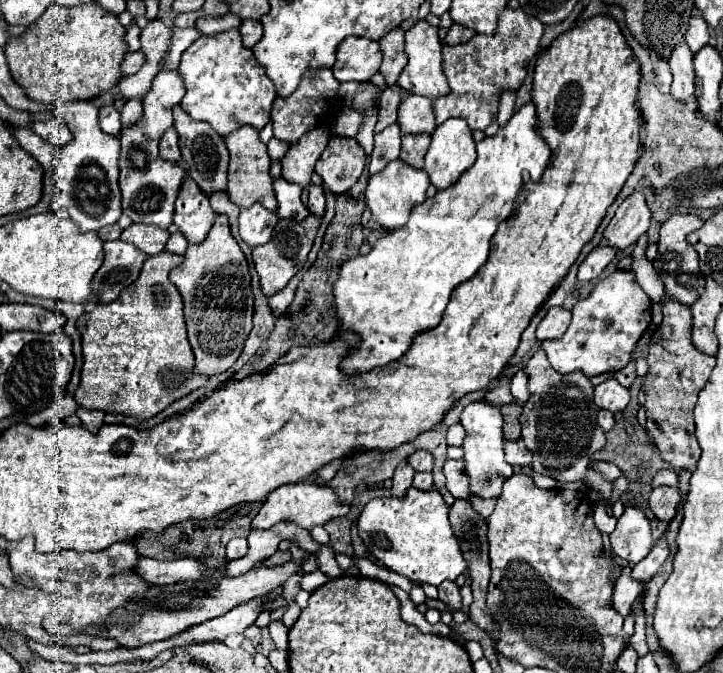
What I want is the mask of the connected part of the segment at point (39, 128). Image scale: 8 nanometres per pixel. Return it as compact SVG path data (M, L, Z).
M54 117L50 121L38 121L32 125L32 131L36 135L40 135L42 139L50 141L52 145L56 145L58 149L66 147L72 141L72 133L70 133L66 121L60 117Z

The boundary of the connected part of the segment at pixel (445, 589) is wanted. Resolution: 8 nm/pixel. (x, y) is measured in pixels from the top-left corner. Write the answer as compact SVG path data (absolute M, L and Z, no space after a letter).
M444 581L442 585L438 585L438 599L442 603L446 603L450 609L458 611L462 607L460 603L460 593L458 593L458 585L452 581Z

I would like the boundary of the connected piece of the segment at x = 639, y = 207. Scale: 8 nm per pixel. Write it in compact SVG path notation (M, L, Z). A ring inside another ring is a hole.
M630 195L616 211L608 227L604 229L606 245L614 249L626 249L634 245L650 227L650 209L646 207L644 195Z

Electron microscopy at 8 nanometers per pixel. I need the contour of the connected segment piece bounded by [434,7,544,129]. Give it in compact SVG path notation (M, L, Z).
M502 9L498 15L498 27L494 35L476 33L468 43L442 45L444 75L450 85L446 97L434 99L436 125L442 125L450 117L462 117L470 129L486 129L496 115L498 95L504 89L518 89L526 77L532 57L538 53L538 41L542 37L542 23L526 15L522 9Z

